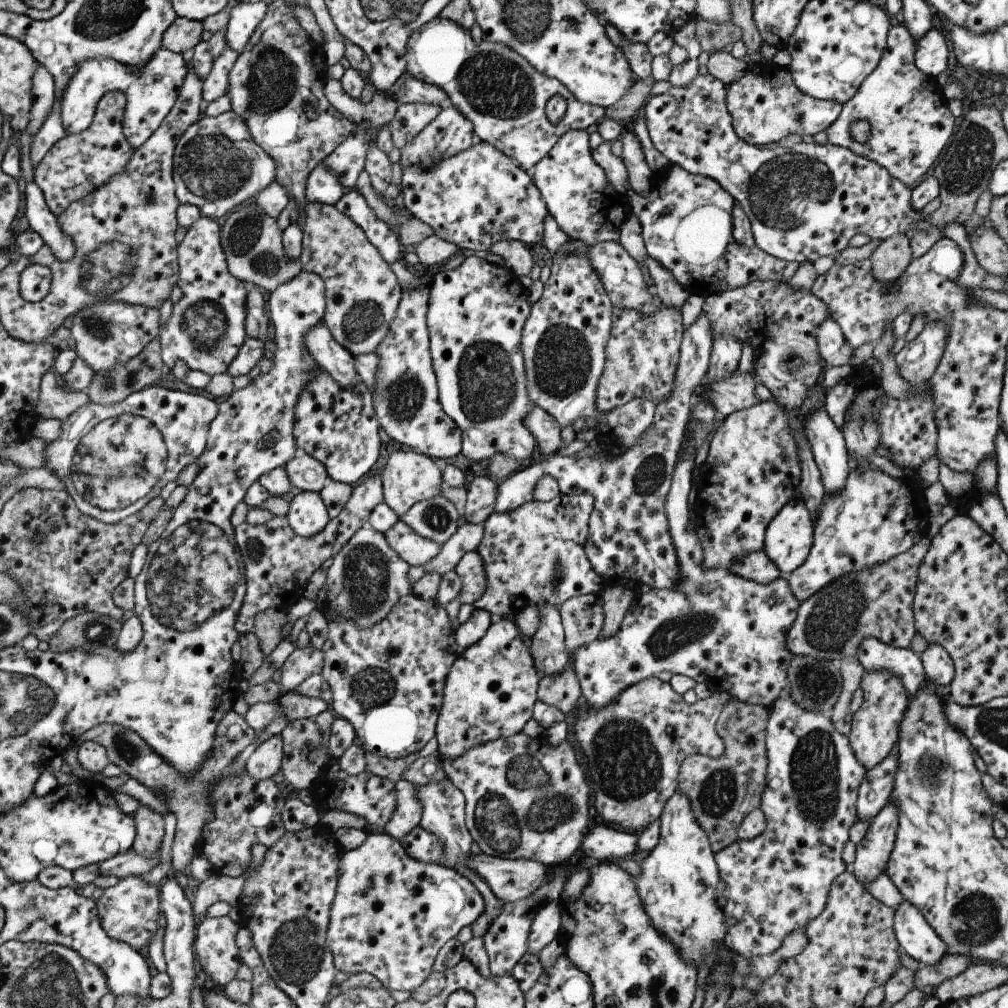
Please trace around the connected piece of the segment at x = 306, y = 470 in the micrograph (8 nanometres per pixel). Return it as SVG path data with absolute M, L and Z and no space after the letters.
M296 449L293 458L280 466L285 470L285 476L289 477L291 486L295 486L300 491L311 491L319 493L323 480L327 477L321 462L305 454L303 450Z

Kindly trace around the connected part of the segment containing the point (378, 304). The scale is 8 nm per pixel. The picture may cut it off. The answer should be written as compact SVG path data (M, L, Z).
M306 203L298 258L302 270L323 279L325 310L322 323L333 340L353 356L373 353L389 330L401 298L400 284L377 248L345 214L337 212L334 205Z

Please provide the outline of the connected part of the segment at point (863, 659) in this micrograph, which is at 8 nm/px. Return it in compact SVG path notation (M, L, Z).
M869 636L861 640L856 657L864 671L885 670L895 674L903 684L907 699L913 698L925 684L926 676L920 658L910 648L891 648Z

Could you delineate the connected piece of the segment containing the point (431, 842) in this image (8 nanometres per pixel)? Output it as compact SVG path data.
M417 825L401 840L405 854L424 863L436 863L443 854L443 844Z

